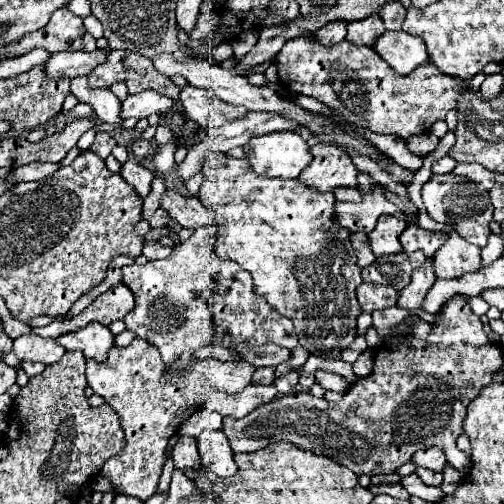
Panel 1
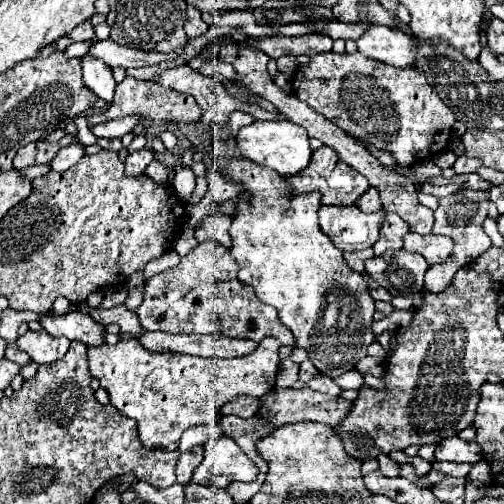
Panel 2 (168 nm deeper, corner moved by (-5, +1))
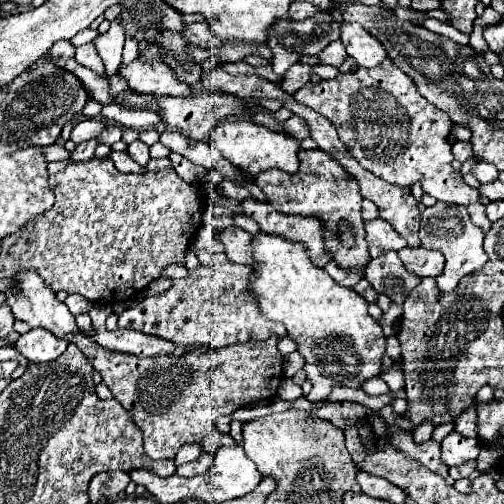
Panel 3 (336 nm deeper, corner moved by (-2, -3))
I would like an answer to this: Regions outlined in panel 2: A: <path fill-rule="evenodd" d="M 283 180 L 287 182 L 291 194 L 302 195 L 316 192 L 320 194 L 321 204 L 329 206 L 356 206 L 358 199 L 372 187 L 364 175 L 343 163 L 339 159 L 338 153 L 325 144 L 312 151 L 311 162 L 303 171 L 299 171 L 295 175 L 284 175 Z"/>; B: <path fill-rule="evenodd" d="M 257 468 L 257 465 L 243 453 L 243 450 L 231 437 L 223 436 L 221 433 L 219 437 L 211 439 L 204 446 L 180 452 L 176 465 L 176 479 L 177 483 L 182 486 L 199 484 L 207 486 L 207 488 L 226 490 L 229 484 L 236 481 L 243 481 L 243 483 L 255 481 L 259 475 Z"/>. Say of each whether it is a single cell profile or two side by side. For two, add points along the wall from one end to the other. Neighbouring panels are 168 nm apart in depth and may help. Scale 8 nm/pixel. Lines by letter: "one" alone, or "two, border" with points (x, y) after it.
A: one
B: two, border (204, 446), (203, 457), (190, 476), (190, 483)

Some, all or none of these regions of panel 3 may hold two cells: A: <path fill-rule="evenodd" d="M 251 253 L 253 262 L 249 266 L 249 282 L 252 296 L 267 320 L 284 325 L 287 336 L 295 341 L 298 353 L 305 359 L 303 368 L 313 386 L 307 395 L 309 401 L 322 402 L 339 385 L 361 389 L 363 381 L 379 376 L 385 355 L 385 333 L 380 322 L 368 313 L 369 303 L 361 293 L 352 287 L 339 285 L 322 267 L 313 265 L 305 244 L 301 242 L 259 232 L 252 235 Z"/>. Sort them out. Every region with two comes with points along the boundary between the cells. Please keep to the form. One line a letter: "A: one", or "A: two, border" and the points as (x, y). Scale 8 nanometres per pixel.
A: one

